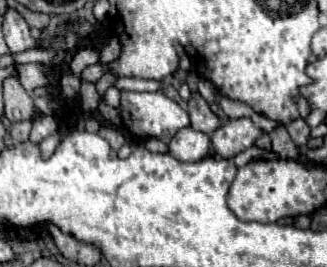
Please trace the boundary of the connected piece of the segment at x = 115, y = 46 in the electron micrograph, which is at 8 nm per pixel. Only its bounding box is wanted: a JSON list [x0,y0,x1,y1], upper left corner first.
[100,37,120,65]

